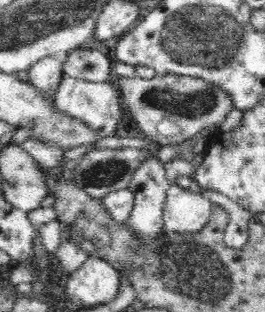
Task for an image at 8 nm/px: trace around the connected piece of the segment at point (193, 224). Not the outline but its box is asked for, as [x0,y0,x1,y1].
[162,183,212,234]

